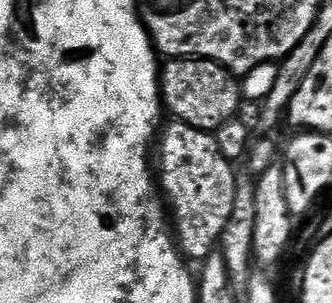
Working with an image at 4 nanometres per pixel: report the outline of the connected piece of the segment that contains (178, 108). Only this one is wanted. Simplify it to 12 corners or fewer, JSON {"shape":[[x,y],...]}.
{"shape":[[204,58],[164,61],[172,119],[216,131],[241,103],[236,75]]}

